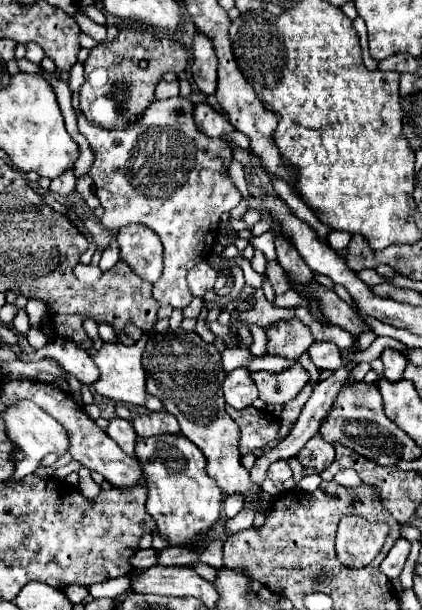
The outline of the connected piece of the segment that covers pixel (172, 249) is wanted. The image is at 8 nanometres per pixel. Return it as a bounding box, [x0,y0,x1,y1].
[78,97,242,309]

